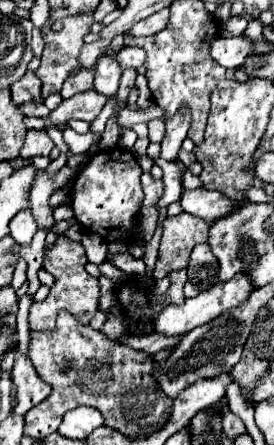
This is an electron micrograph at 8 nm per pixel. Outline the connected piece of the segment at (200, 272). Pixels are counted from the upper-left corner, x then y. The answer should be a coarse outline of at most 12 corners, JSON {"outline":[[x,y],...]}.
{"outline":[[196,245],[188,279],[200,289],[218,283],[218,259]]}

